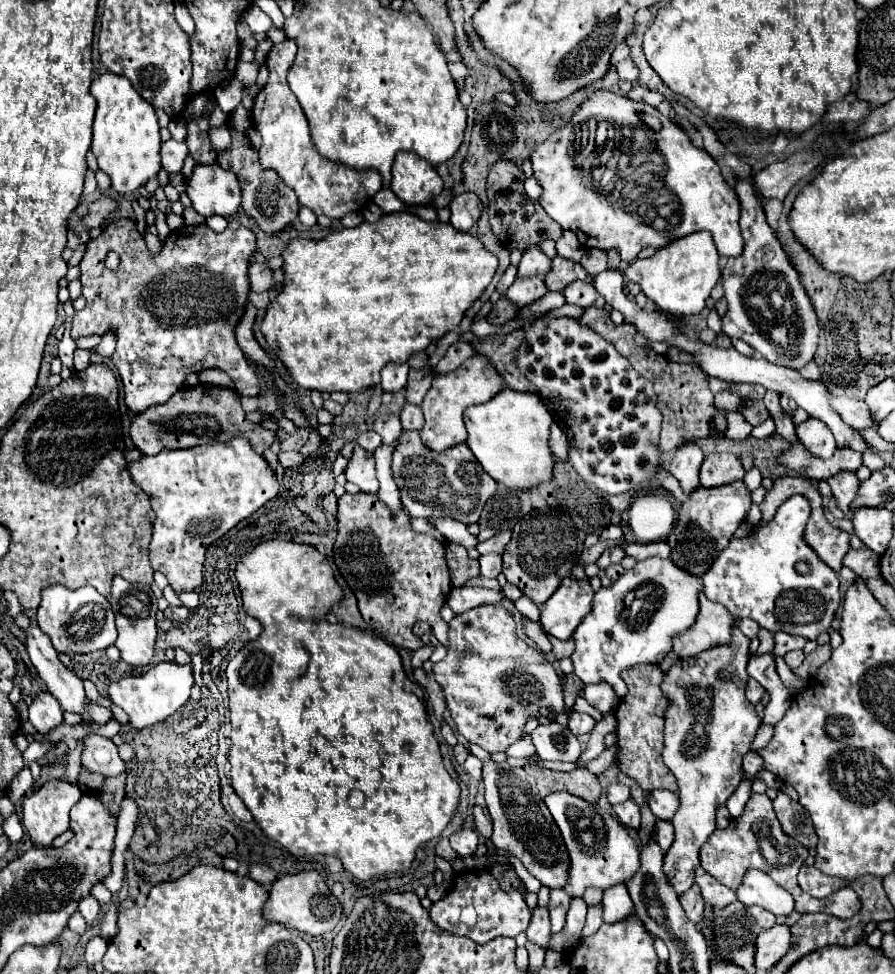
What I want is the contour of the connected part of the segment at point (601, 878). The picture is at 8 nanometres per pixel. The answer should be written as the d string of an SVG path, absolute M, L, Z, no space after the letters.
M551 792L543 800L553 814L571 856L571 882L565 886L569 896L583 896L587 886L605 890L611 884L627 882L631 874L635 874L639 868L639 848L625 826L619 824L609 812L569 792Z

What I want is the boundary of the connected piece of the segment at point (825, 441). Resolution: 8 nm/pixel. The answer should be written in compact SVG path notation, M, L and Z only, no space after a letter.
M807 418L805 422L801 422L797 428L797 438L799 442L815 456L819 458L831 458L835 452L835 440L831 430L827 430L827 426L823 426L823 422L815 420L815 418Z

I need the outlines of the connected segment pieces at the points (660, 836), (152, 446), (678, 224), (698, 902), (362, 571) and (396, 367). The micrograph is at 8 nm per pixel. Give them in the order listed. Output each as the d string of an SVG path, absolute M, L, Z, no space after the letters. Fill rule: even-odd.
M657 820L655 822L655 840L657 844L667 852L671 848L671 844L675 842L675 830L673 824L667 820Z
M209 384L181 388L165 404L151 406L143 414L137 414L131 420L129 436L143 454L159 454L165 448L193 448L199 444L217 444L227 442L235 436L247 438L251 442L251 448L257 454L263 454L263 450L271 448L271 444L277 440L275 430L255 426L247 420L239 402L239 394L235 390Z
M601 90L595 100L583 100L573 122L553 132L531 154L535 178L543 186L543 196L539 202L545 208L545 212L555 222L559 222L563 230L573 230L585 248L601 248L601 250L617 248L625 262L635 260L643 246L663 248L669 242L699 230L709 230L713 234L715 246L721 256L735 258L743 254L745 242L739 228L739 200L735 190L723 180L719 164L705 150L695 148L687 138L687 134L681 128L677 128L677 124L671 122L667 116L659 114L657 108L645 102L629 100L625 96L625 110L645 110L647 114L657 116L661 120L661 130L651 130L645 124L641 124L637 118L633 128L619 126L613 122L611 126L613 138L607 140L607 146L581 146L581 138L585 136L585 132L579 132L581 126L587 126L591 120L611 122L611 110L619 108L619 102L611 98L617 96L607 90Z
M689 888L687 892L681 894L681 906L683 906L687 918L691 918L691 922L699 924L699 916L703 916L703 910L705 910L705 900L697 888Z
M363 492L339 498L337 526L335 564L355 592L367 626L397 648L419 650L425 644L411 628L417 620L425 620L433 626L437 640L447 646L447 624L439 616L439 608L451 592L445 548L429 534L413 532L407 512L395 516L383 502L369 502L369 496Z
M389 362L383 370L381 370L381 386L385 392L397 392L407 384L407 374L409 374L409 364L395 364Z

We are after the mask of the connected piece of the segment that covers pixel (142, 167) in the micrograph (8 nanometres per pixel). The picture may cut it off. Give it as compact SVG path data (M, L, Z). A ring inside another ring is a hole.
M103 74L91 84L91 94L97 100L93 144L91 150L99 162L99 168L111 178L113 190L127 194L139 190L147 180L155 178L161 170L159 162L159 124L155 110L149 102L143 102L131 82L119 74Z

